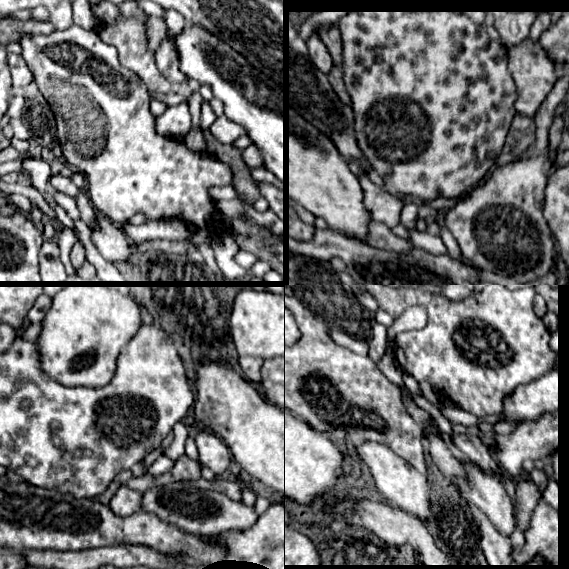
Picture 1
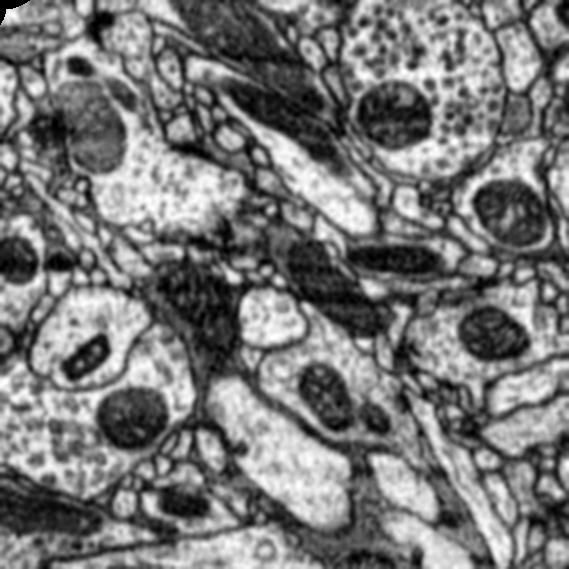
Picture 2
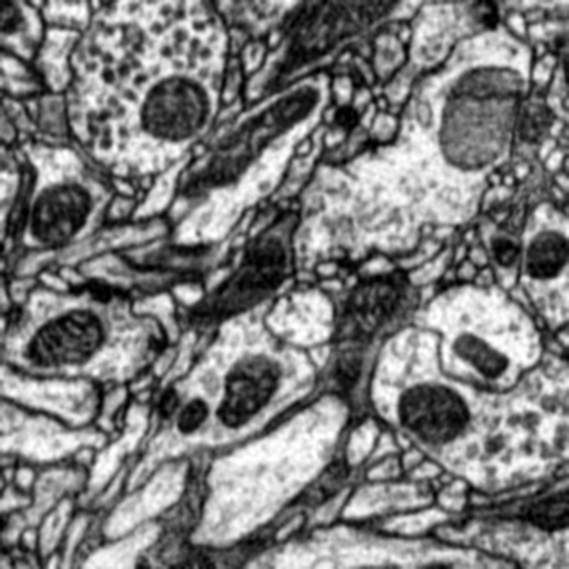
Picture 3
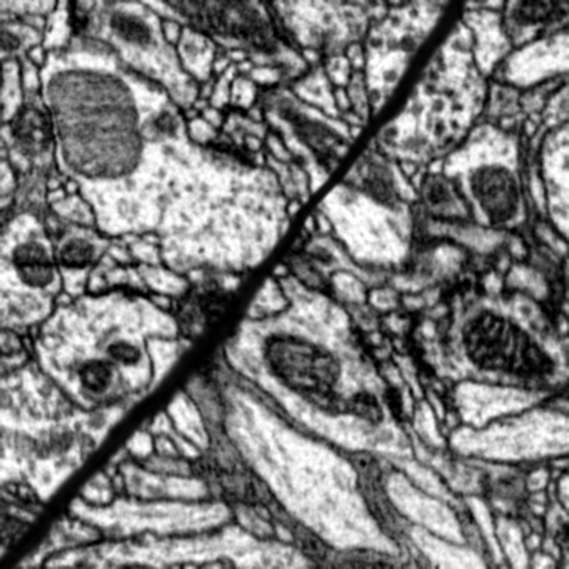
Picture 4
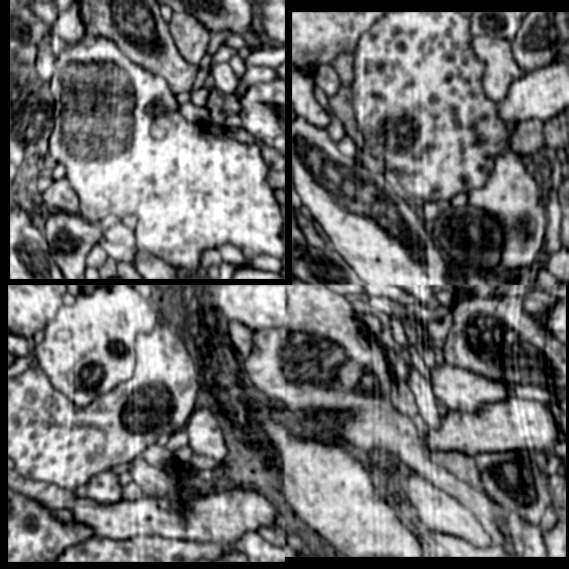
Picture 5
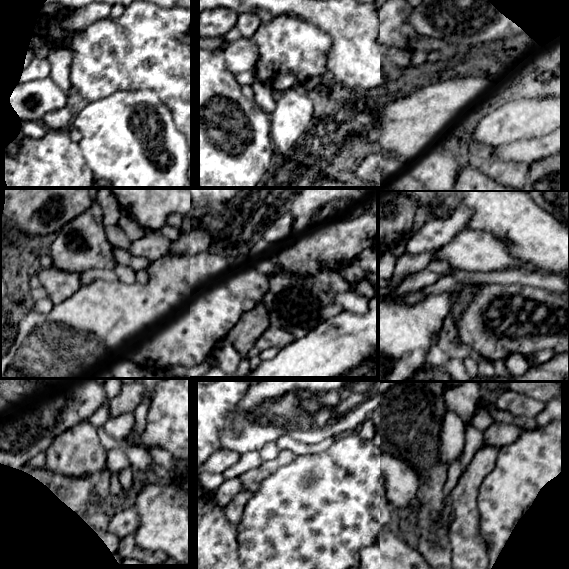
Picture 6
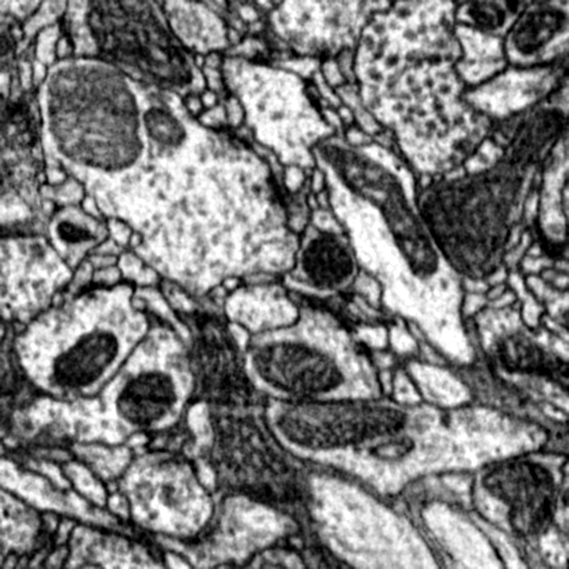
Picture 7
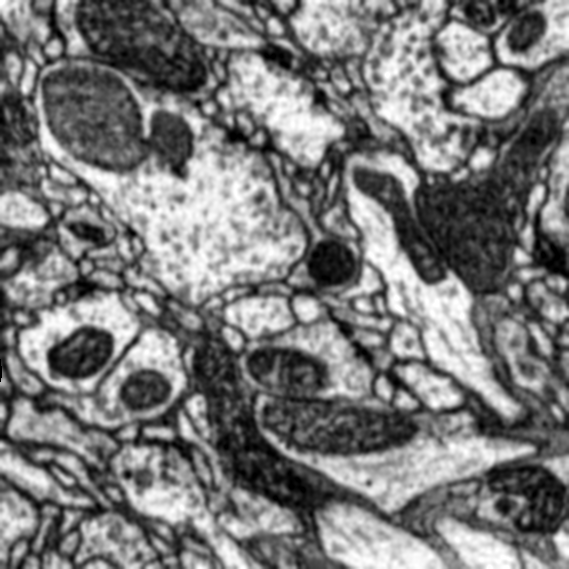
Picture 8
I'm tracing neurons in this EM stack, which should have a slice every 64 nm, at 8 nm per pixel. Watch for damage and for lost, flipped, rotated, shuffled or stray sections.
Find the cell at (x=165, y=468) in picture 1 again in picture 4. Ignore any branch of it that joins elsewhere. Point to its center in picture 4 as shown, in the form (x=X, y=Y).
(x=140, y=445)

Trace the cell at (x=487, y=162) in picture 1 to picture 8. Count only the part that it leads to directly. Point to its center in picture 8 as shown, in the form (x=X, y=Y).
(x=406, y=88)

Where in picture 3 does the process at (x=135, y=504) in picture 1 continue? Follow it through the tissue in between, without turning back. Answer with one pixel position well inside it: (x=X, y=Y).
(x=453, y=498)

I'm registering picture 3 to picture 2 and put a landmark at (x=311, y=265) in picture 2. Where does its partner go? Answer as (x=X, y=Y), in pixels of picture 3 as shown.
(x=258, y=265)

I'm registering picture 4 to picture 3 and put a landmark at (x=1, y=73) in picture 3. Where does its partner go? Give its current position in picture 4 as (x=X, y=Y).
(x=554, y=58)

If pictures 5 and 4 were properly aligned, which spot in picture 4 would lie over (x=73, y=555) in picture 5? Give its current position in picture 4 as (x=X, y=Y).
(x=61, y=556)

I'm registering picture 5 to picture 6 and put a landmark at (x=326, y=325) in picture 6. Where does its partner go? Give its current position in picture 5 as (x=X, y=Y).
(x=362, y=273)

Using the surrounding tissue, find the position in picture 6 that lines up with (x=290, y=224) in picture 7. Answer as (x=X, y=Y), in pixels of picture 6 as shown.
(x=246, y=321)

